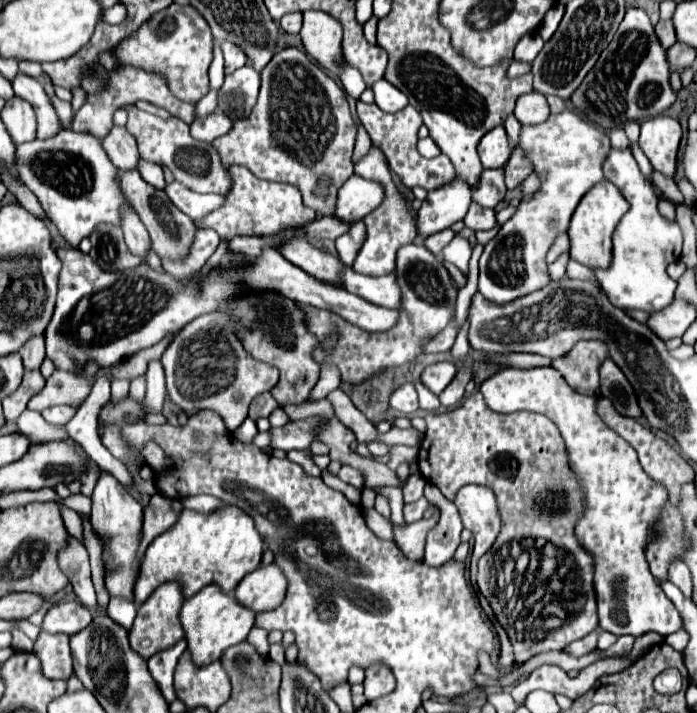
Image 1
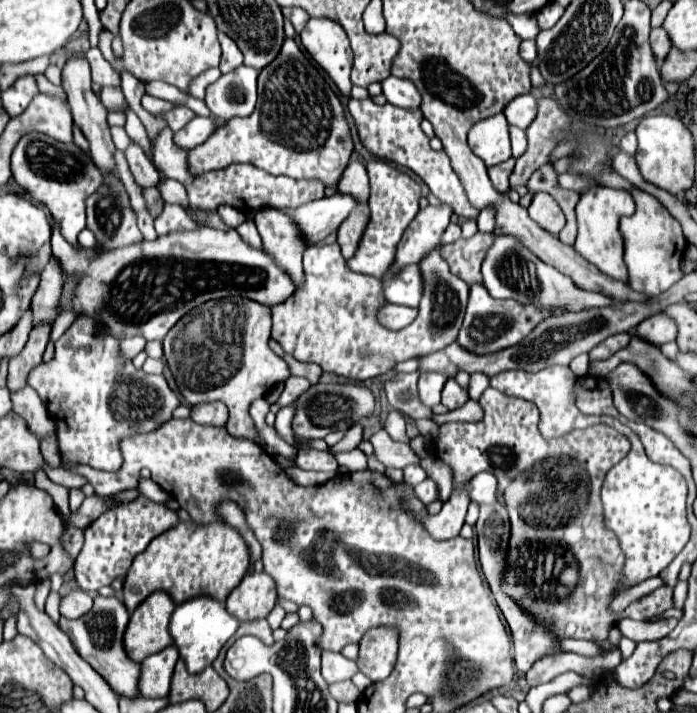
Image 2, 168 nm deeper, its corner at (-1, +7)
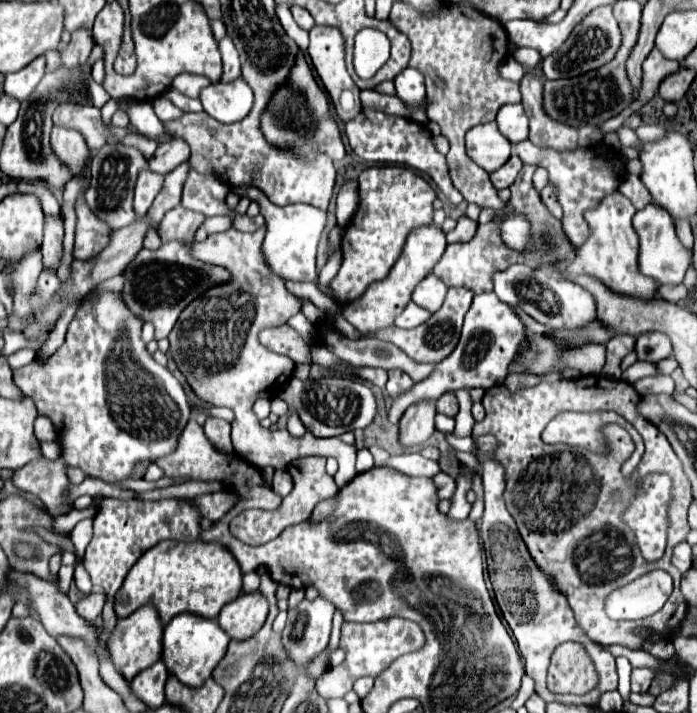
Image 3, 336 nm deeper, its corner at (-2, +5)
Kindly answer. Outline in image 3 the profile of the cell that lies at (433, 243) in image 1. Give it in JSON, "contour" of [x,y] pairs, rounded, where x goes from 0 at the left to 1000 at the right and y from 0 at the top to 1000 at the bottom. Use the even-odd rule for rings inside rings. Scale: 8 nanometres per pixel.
{"contour":[[[660,304],[657,307],[657,316],[651,324],[646,324],[640,330],[643,341],[657,341],[657,338],[674,338],[680,330],[683,330],[683,321],[686,321],[686,310],[677,310],[674,304]]]}

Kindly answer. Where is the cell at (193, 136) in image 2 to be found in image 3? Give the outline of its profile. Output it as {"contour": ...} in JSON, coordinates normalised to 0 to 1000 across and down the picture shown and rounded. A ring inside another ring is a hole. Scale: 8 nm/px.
{"contour":[[[255,192],[244,201],[227,203],[221,217],[212,223],[212,234],[215,234],[215,240],[238,245],[247,237],[253,237],[258,229],[267,229],[270,223],[273,223],[273,206],[264,195]]]}

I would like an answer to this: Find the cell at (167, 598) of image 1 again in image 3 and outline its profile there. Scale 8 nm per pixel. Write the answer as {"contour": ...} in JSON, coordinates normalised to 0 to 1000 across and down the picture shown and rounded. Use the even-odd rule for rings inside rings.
{"contour":[[[201,851],[187,865],[172,868],[164,879],[164,885],[155,893],[155,913],[161,921],[164,935],[178,947],[181,955],[192,952],[201,941],[215,935],[218,930],[230,927],[232,916],[232,871],[221,851]]]}

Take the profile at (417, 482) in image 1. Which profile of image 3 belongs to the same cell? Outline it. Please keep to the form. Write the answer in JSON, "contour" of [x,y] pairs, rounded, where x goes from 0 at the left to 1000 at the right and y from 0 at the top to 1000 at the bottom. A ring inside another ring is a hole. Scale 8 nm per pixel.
{"contour":[[[600,633],[580,635],[574,641],[560,641],[554,655],[565,655],[591,669],[623,669],[631,661],[631,649],[605,641]]]}

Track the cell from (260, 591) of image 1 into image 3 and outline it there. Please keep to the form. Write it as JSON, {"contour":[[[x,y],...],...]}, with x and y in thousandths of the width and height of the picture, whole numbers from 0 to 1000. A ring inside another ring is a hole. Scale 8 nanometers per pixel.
{"contour":[[[364,829],[347,832],[341,840],[327,846],[316,857],[313,874],[327,885],[327,891],[333,891],[333,896],[359,896],[379,877],[382,863],[385,846],[373,829]]]}

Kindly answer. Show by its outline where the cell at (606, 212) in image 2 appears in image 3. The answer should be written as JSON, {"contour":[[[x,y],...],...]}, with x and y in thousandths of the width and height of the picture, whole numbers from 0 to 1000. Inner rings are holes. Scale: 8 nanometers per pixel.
{"contour":[[[878,271],[864,285],[841,299],[841,310],[846,316],[846,332],[844,338],[826,352],[824,366],[815,369],[815,380],[803,391],[824,391],[826,386],[849,386],[852,391],[861,391],[869,403],[878,403],[878,408],[892,414],[918,414],[918,419],[935,419],[935,414],[944,411],[944,397],[938,391],[930,391],[927,386],[918,386],[915,380],[915,330],[907,318],[907,304],[912,293],[910,288],[892,273]]]}

